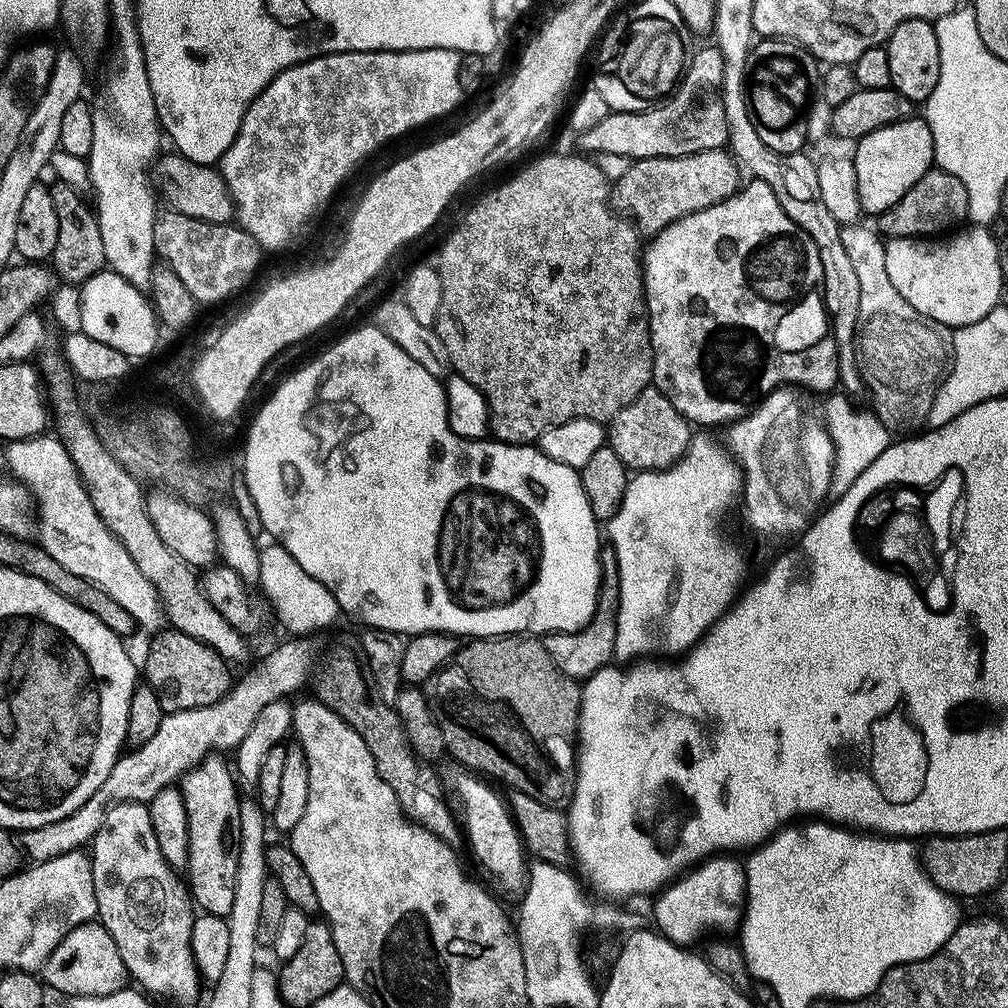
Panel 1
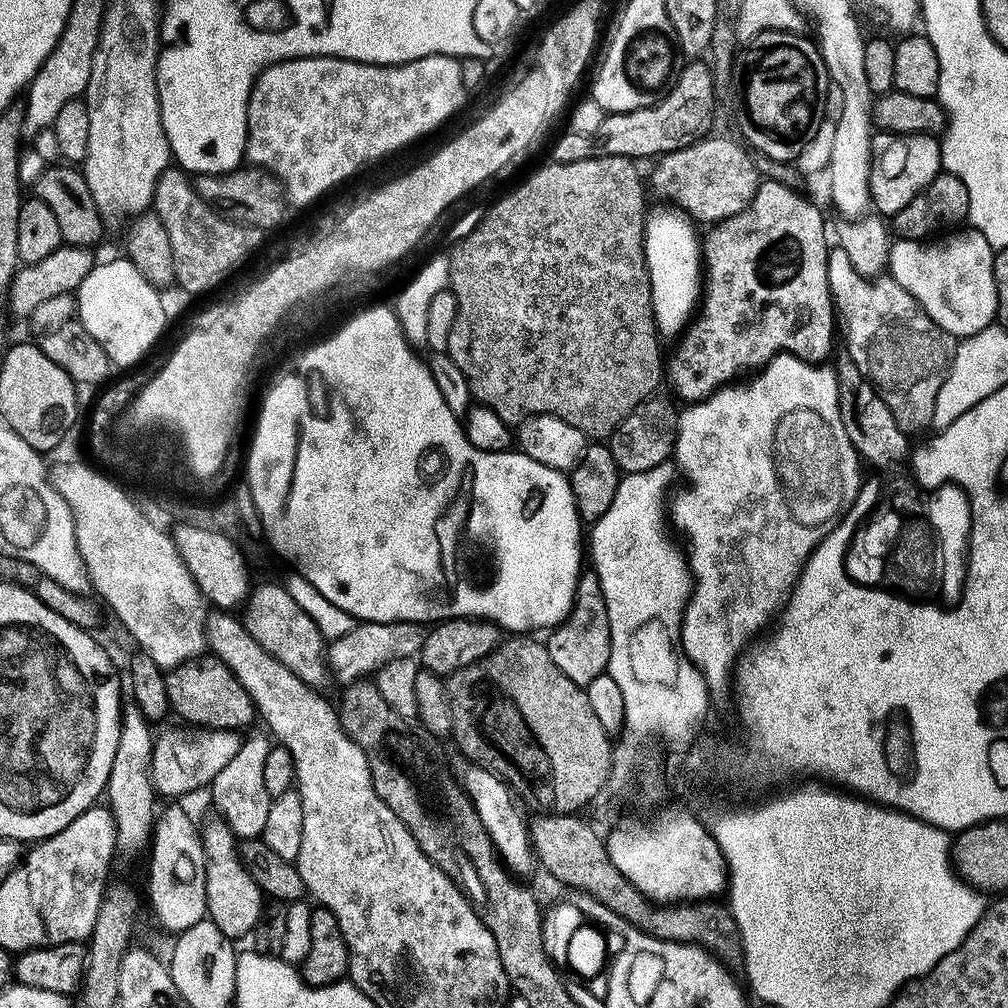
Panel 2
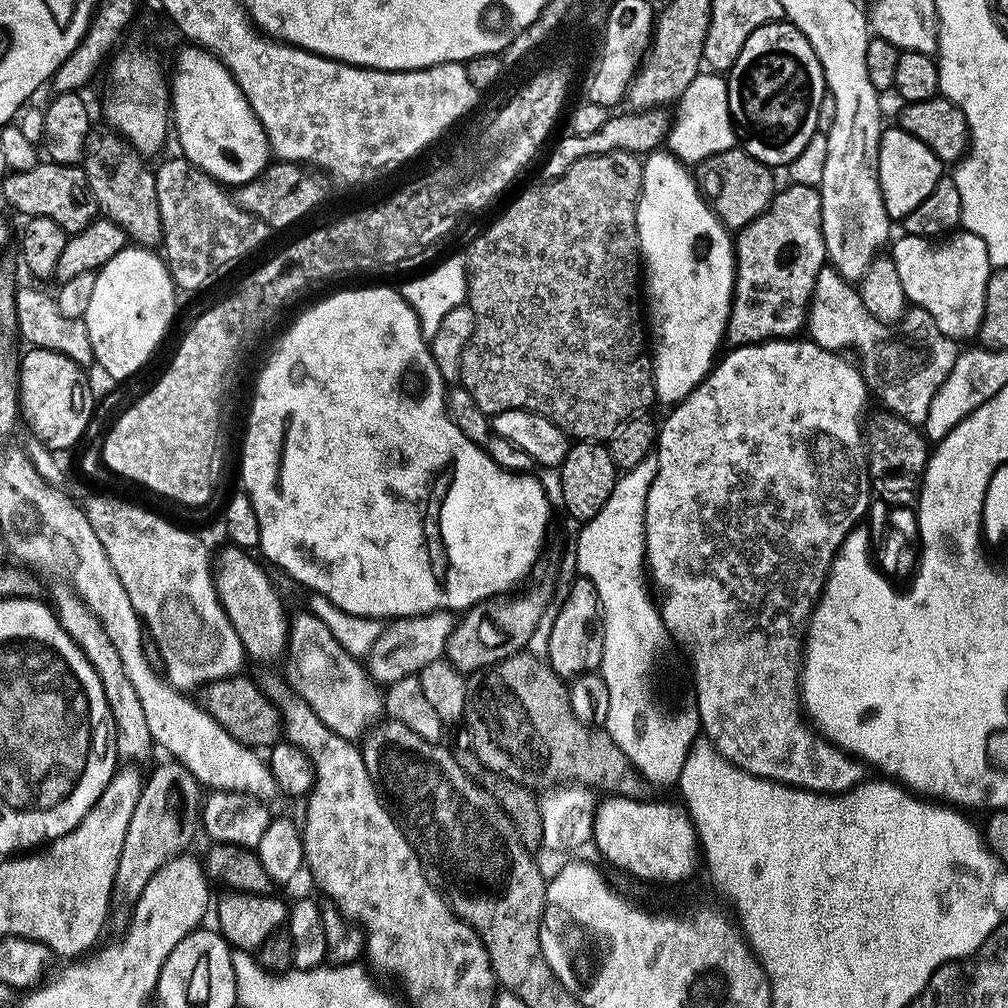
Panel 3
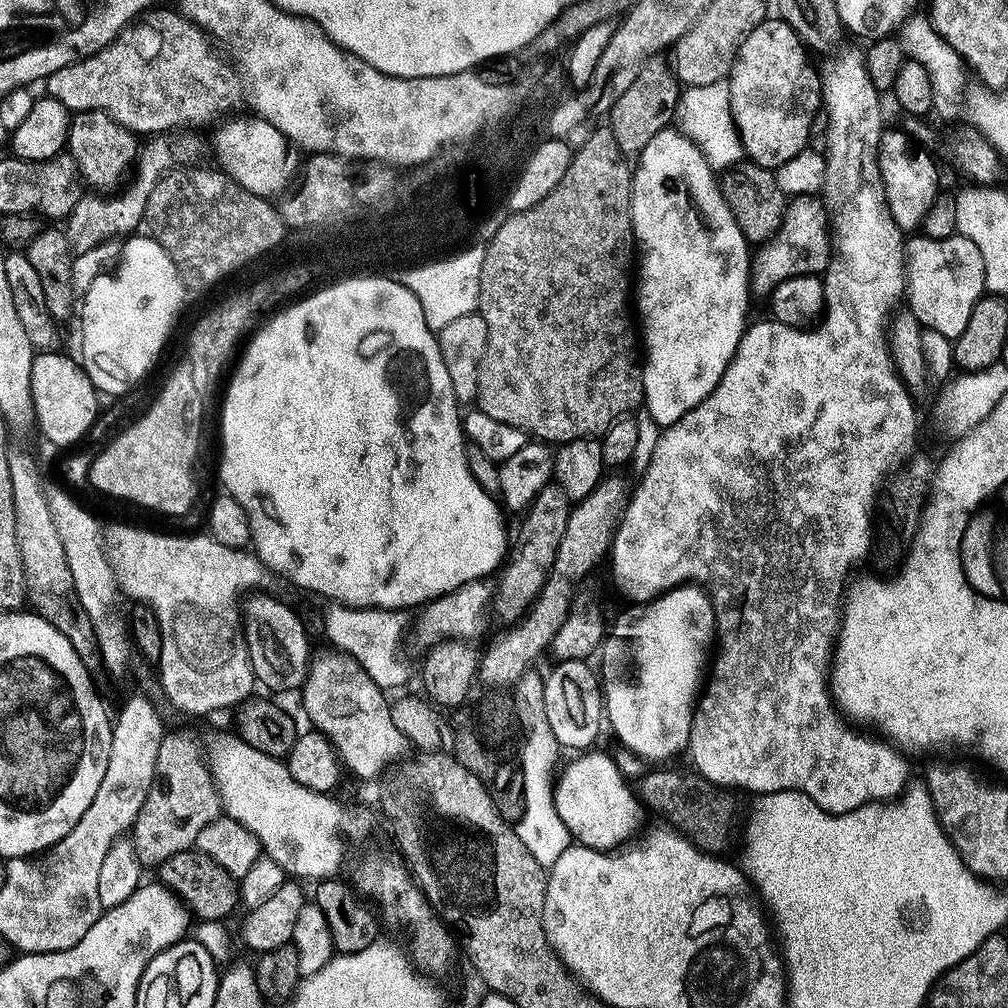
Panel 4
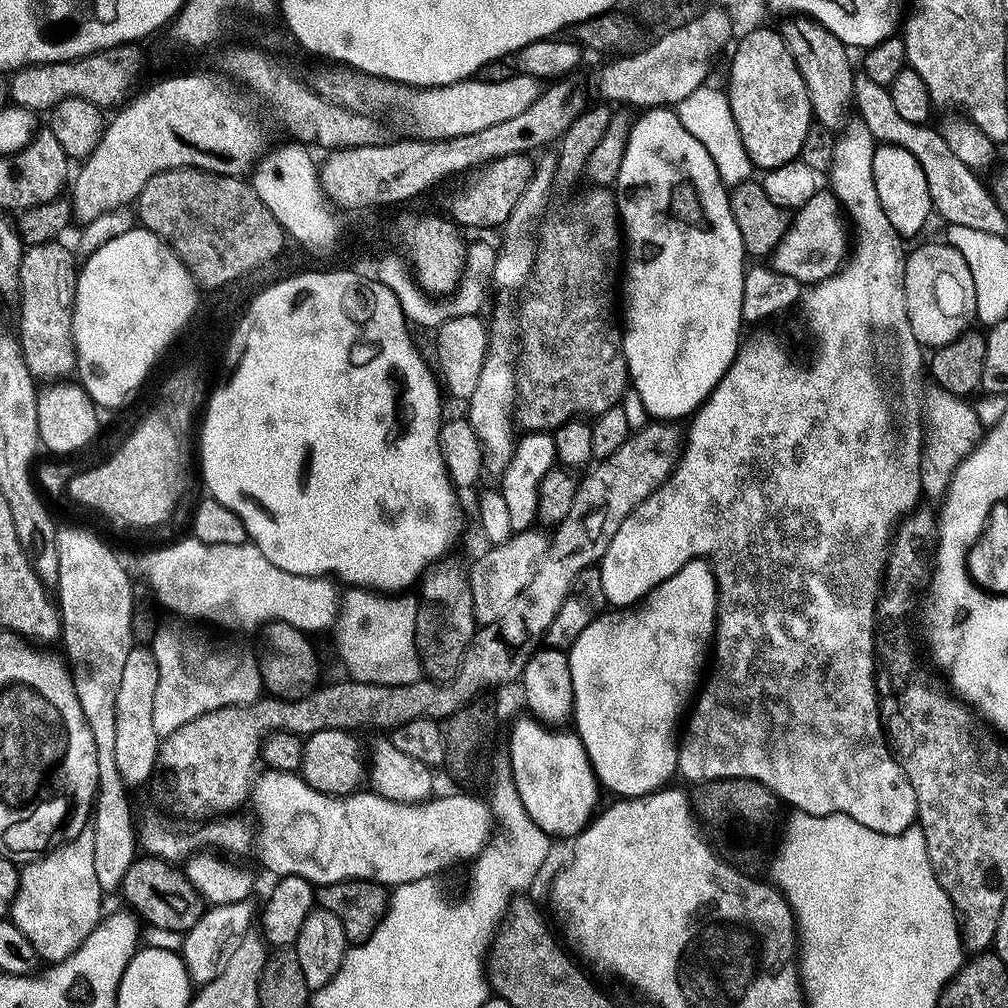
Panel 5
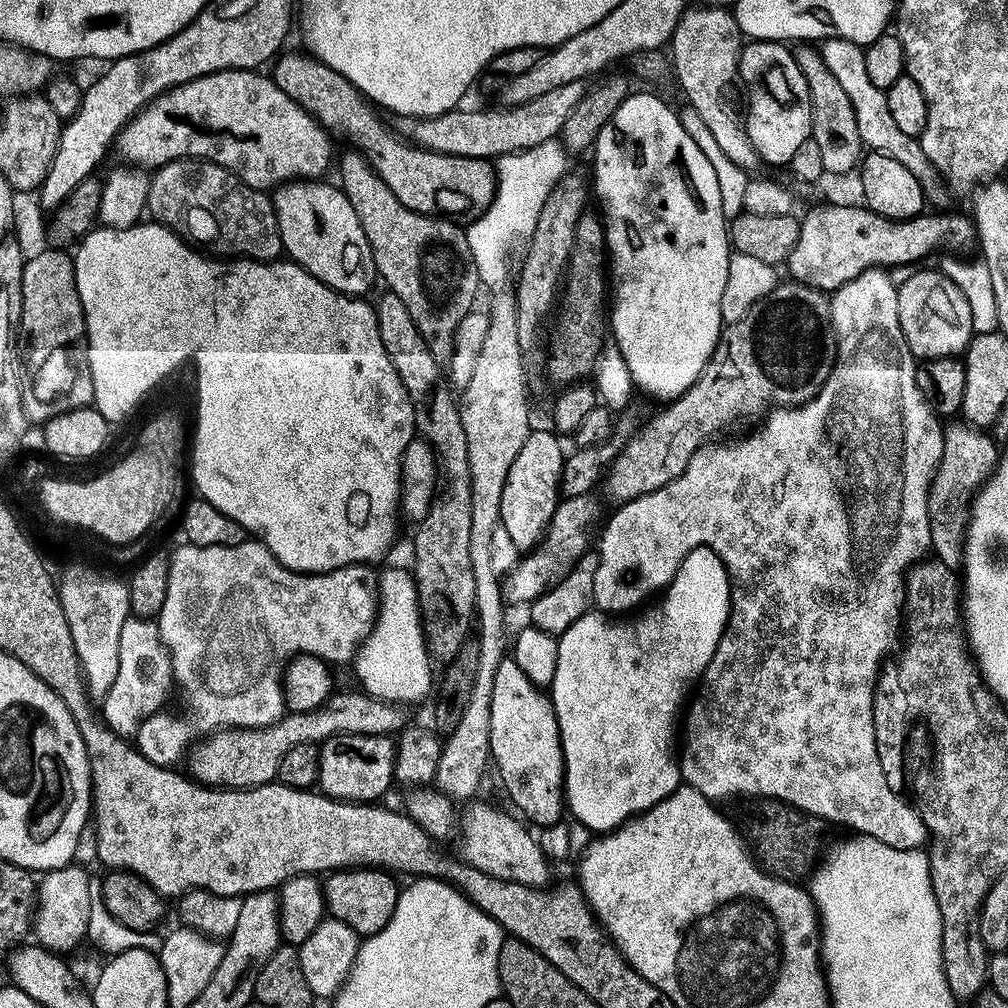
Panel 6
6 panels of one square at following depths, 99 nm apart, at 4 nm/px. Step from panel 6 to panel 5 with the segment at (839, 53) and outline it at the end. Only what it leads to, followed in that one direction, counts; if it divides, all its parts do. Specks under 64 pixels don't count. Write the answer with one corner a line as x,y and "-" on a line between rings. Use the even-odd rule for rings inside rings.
862,74
853,77
853,99
859,119
864,121
874,139
882,144
902,146
902,150
910,150
910,154
918,158
918,166
922,166
922,174
926,174
926,186
930,186
935,215
940,215
945,225
957,224
999,234
1005,231
1006,218
996,199
990,195
989,187
980,182
981,177
970,166
966,166
966,162
962,162
962,158
958,158
950,146
946,146
943,136
935,127
906,122
906,118
901,118
895,109
888,89
878,86

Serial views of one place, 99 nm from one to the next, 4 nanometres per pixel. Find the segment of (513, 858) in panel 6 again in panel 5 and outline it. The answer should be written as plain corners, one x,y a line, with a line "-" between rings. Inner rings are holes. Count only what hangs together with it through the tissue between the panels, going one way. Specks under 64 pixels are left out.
261,771
252,784
252,793
250,795
250,808
256,811
256,820
254,819
256,827
254,832
254,848
257,853
260,851
260,860
273,872
273,877
297,876
298,878
306,878
314,886
333,884
334,882
342,882
343,880
372,880
375,884
395,886
397,884
421,880
427,876
435,877
437,875
436,872
450,867
451,864
458,863
459,860
472,862
494,836
494,831
492,831
492,826
494,828
494,819
487,799
479,800
476,796
467,796
464,792
456,792
453,796
438,797
439,795
437,795
435,798
429,798
423,803
400,804
398,801
387,800
376,793
376,791
364,791
357,790
351,796
345,797
329,796
326,793
320,793
318,790
312,789
304,781
303,777
295,772

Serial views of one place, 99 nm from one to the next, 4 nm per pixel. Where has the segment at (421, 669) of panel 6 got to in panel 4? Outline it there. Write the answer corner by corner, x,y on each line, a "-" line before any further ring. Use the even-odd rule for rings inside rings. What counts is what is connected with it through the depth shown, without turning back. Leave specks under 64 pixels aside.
335,602
329,603
327,607
323,609
327,643
345,656
351,656
356,660
362,670
368,672
370,678
383,690
402,687
408,680
408,664
400,657
400,643
404,640
404,631
407,628
409,631
410,628
409,613
394,608
350,608
347,604

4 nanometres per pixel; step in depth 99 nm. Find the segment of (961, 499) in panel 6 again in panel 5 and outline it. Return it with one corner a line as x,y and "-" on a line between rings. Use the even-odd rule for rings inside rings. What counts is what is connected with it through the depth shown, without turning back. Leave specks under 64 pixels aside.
929,383
922,392
924,455
920,458
920,490
925,501
943,501
952,476
982,439
982,425
975,407
963,396
955,396

